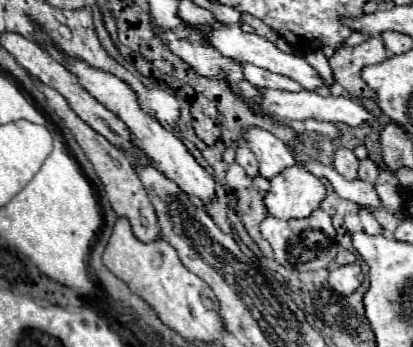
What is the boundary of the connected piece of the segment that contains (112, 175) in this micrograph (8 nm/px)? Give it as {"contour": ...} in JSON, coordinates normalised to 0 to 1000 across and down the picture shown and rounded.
{"contour":[[[80,225],[80,236],[85,236],[85,248],[94,254],[94,265],[104,265],[104,277],[114,282],[114,300],[123,305],[123,317],[153,346],[153,357],[172,375],[172,386],[177,386],[177,398],[186,403],[186,415],[201,427],[206,450],[215,455],[215,467],[225,473],[235,507],[245,513],[245,524],[249,524],[249,536],[254,536],[254,553],[259,553],[259,571],[264,571],[264,582],[269,582],[269,599],[283,611],[283,622],[312,628],[317,657],[322,657],[322,674],[327,674],[337,692],[366,697],[366,692],[385,686],[390,663],[385,663],[385,640],[380,640],[375,605],[370,605],[370,594],[366,594],[366,582],[361,582],[361,565],[356,565],[356,553],[351,553],[351,542],[346,542],[337,507],[332,507],[327,490],[322,490],[317,455],[312,455],[288,421],[269,415],[254,392],[245,392],[245,386],[230,380],[215,357],[206,357],[206,352],[172,317],[172,305],[162,300],[162,288],[157,288],[138,259],[128,259],[123,248],[94,236],[90,225]]]}

